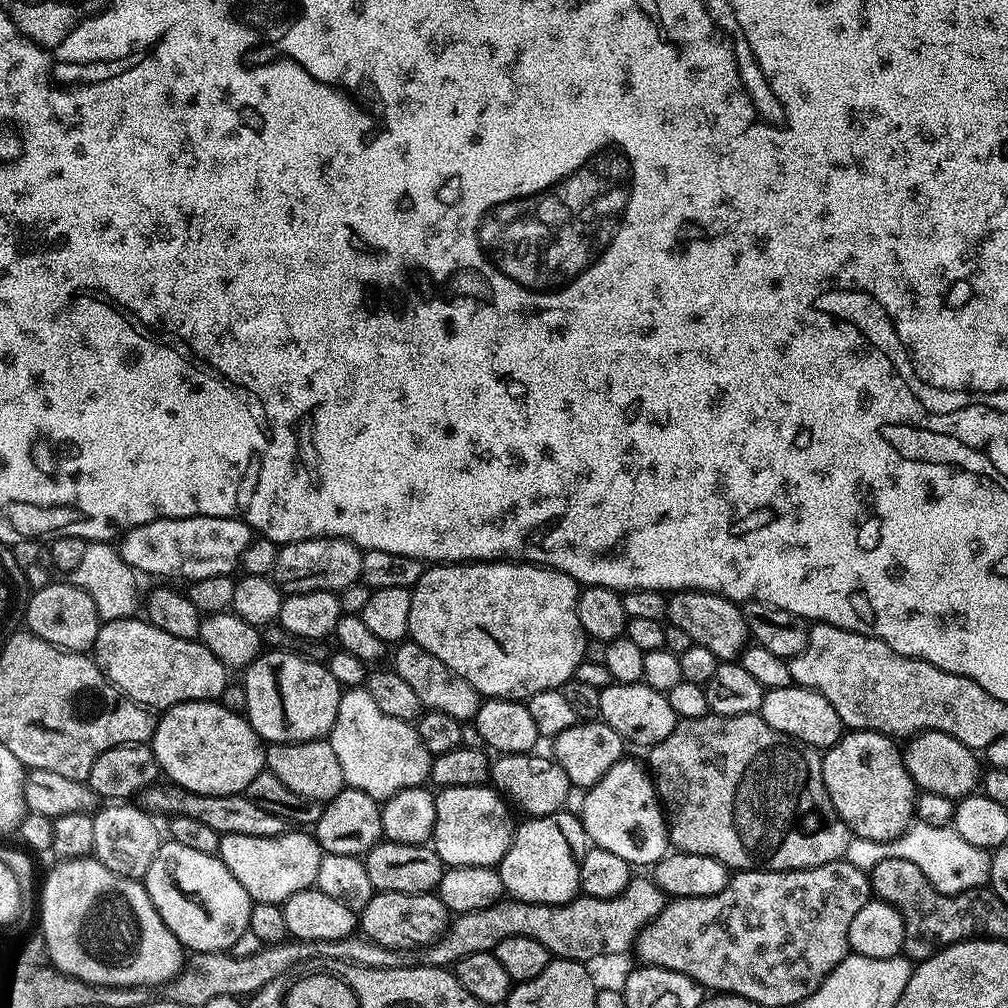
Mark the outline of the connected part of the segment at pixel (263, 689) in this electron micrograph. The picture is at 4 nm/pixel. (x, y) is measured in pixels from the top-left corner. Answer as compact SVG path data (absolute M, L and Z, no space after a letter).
M264 650L256 657L253 664L243 669L242 683L246 690L246 719L248 725L260 735L261 740L268 744L293 744L294 742L302 742L303 740L318 740L327 737L331 733L334 726L334 718L338 718L338 702L342 695L342 686L334 678L334 674L330 674L327 666L314 662L313 660L306 659L305 656L300 656L297 652L282 652L279 650Z

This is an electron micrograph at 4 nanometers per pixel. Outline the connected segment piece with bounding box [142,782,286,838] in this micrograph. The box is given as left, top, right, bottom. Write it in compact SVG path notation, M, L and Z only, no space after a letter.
M157 782L144 789L142 804L147 811L160 818L171 818L173 816L198 818L198 822L210 826L210 830L219 832L221 836L250 834L258 838L266 838L267 836L280 836L286 831L286 822L282 818L278 818L278 814L269 814L266 810L261 810L259 806L254 806L254 802L250 802L248 796L243 794L239 796L234 794L226 794L225 796L194 794L190 790L171 782Z

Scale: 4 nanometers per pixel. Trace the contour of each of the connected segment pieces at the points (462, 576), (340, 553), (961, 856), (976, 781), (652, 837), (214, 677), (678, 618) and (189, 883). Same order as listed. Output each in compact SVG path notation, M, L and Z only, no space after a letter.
M523 562L438 564L425 567L422 578L418 578L418 582L411 590L410 626L408 627L408 636L411 643L422 646L422 650L434 654L434 658L438 658L440 662L446 662L446 666L450 666L450 670L454 670L456 674L466 678L466 682L470 682L470 686L474 686L474 690L480 693L481 697L524 702L527 701L528 697L547 688L563 689L564 685L575 677L578 666L584 661L586 637L582 630L582 622L578 622L578 610L576 609L581 585L577 584L574 578L570 578L558 570L541 568L538 564Z
M321 538L319 540L299 540L283 545L276 553L276 561L270 579L279 586L281 592L334 592L339 594L346 586L357 583L362 570L362 552L350 540L341 538Z
M916 822L909 827L897 840L880 842L867 840L857 836L848 843L844 859L856 868L870 870L880 861L880 857L906 858L906 862L914 862L922 874L926 874L928 881L947 896L957 896L971 888L983 888L989 883L988 875L992 869L992 858L989 849L970 846L966 838L957 834L956 829L949 826L926 826Z
M922 732L905 744L908 745L902 748L904 765L920 792L942 794L957 801L977 791L982 780L982 764L973 749L941 732Z
M621 758L617 764L610 766L599 782L584 792L584 803L578 815L595 847L618 854L618 858L627 864L651 866L670 851L668 821L647 767L641 761L639 764L628 759Z
M138 619L106 620L100 625L94 645L94 659L108 681L129 696L135 704L143 704L149 710L172 708L187 700L219 701L222 690L230 682L230 672L222 662L218 662L218 658L214 658L214 654L210 654L208 647L199 640L174 638L174 634L166 634L166 630L149 624L147 619Z
M685 590L674 592L668 596L668 624L682 626L686 634L690 634L692 643L706 646L710 654L716 656L717 661L732 662L749 647L748 623L744 617L744 609L735 600L727 600L715 592L694 592Z
M169 839L161 843L158 854L154 854L154 862L150 862L150 870L144 875L142 883L162 922L166 922L178 942L193 953L229 951L234 942L238 942L238 938L242 938L242 934L248 931L254 901L246 894L246 890L242 890L242 882L238 882L238 878L226 870L219 855L202 854L199 850L178 846L178 842Z

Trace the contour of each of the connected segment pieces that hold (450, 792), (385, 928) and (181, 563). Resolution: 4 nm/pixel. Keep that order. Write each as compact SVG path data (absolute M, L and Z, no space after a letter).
M454 786L441 788L435 793L436 817L432 831L431 847L435 848L438 858L446 866L486 866L499 865L500 860L510 850L514 831L513 809L506 803L505 797L492 786Z
M376 892L358 913L358 928L367 939L383 948L419 950L440 939L450 927L450 913L439 895Z
M183 516L146 522L137 528L127 529L123 536L124 541L118 544L120 556L137 573L145 572L148 576L181 576L184 582L191 582L215 576L232 576L240 568L240 559L246 546L254 538L254 532L243 519L234 516Z

